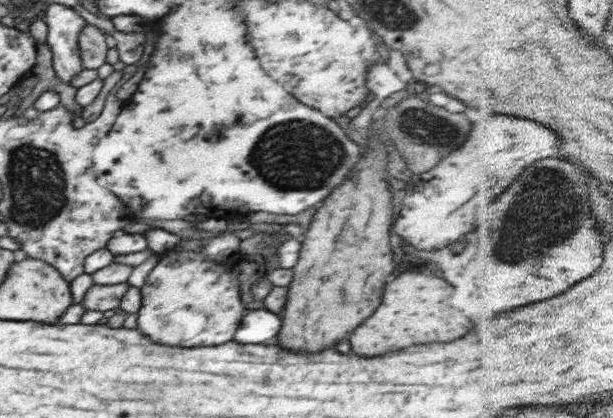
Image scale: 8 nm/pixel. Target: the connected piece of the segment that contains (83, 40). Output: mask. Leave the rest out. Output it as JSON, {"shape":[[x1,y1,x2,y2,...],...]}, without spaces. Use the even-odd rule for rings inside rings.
{"shape":[[92,24,84,25,78,36,81,62,83,69,98,69,106,63,108,44,106,36]]}

